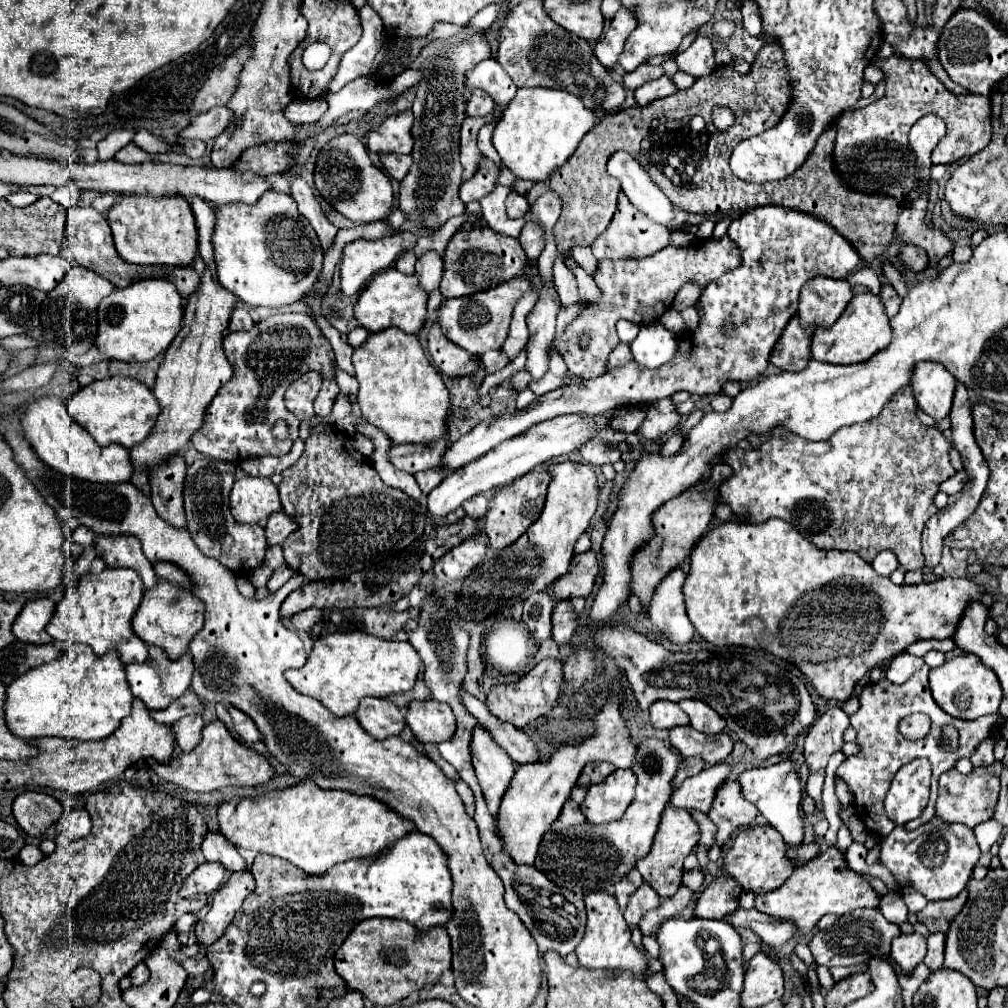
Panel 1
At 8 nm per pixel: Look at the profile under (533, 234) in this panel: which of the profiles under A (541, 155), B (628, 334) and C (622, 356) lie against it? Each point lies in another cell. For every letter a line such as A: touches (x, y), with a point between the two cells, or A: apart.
A: apart
B: apart
C: apart

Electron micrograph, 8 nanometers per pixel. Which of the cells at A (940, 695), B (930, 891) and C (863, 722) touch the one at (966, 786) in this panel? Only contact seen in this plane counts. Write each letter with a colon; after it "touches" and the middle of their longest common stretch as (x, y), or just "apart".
A: apart
B: touches (953, 823)
C: touches (938, 788)

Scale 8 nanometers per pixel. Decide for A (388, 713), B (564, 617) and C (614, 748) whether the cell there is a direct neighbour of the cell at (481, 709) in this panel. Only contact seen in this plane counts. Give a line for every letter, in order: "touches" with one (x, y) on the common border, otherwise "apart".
A: apart
B: apart
C: touches (530, 762)

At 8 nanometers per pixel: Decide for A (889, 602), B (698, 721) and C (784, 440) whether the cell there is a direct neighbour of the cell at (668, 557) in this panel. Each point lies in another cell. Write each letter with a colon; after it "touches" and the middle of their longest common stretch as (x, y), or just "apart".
A: touches (701, 536)
B: apart
C: touches (726, 479)

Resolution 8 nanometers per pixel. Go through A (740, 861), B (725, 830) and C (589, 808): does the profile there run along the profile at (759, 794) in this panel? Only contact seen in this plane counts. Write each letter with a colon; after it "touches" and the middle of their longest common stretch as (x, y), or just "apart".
A: touches (778, 832)
B: touches (745, 797)
C: apart

